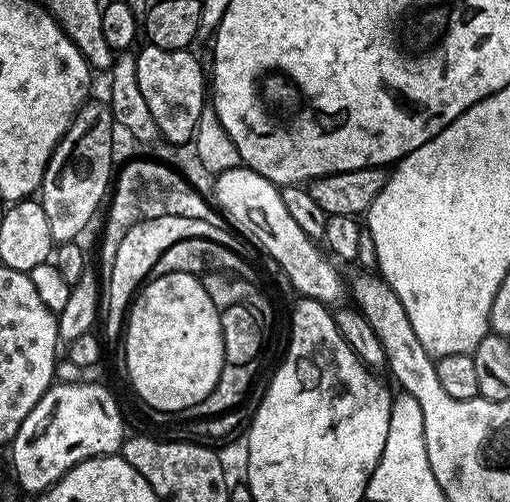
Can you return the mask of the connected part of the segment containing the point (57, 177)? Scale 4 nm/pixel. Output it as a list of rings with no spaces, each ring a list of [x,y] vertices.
[[[89,100],[76,113],[70,128],[54,148],[38,191],[38,201],[42,212],[46,212],[53,243],[77,241],[81,237],[79,234],[91,224],[96,209],[105,205],[114,182],[112,126],[112,107],[107,101]]]

